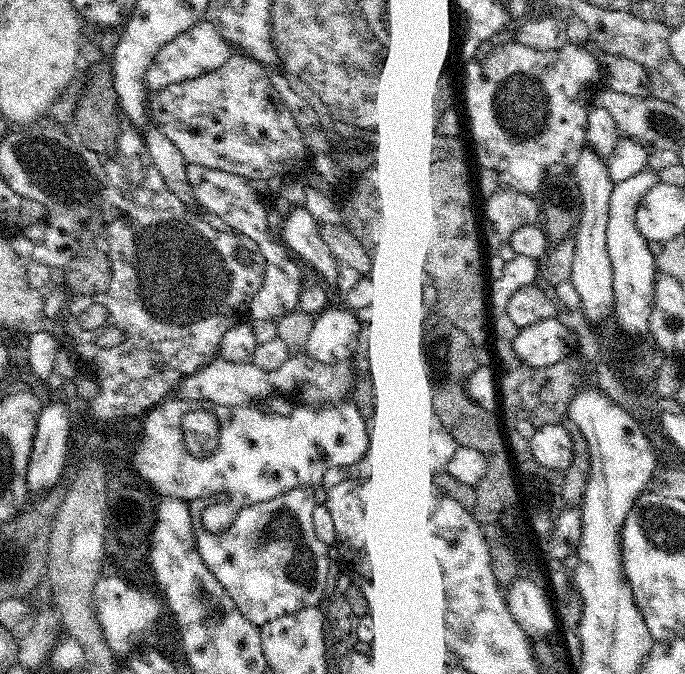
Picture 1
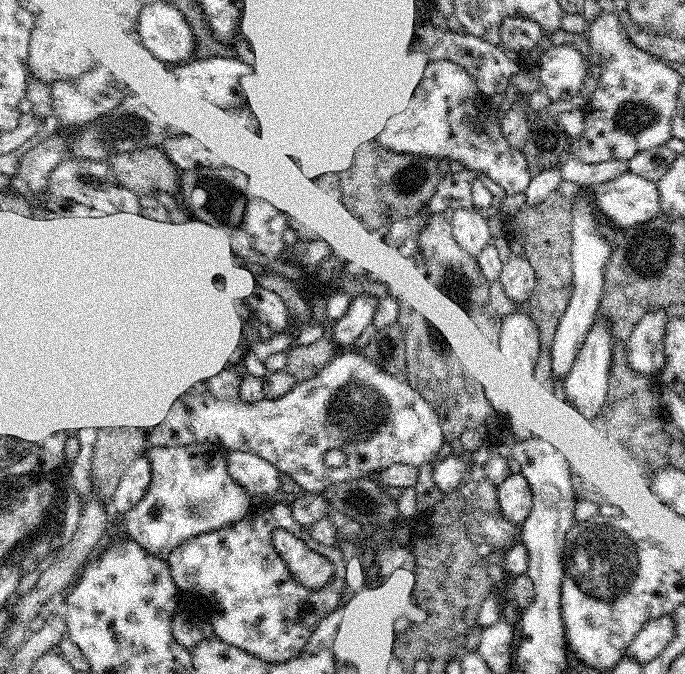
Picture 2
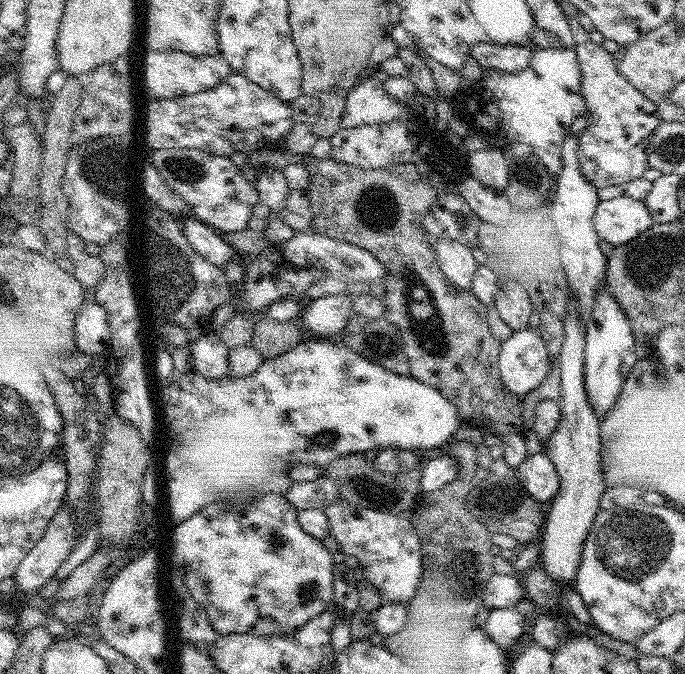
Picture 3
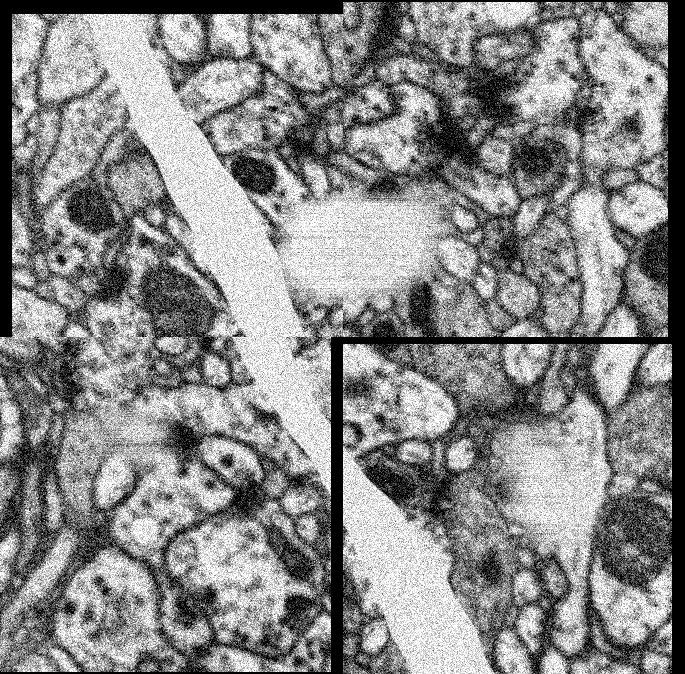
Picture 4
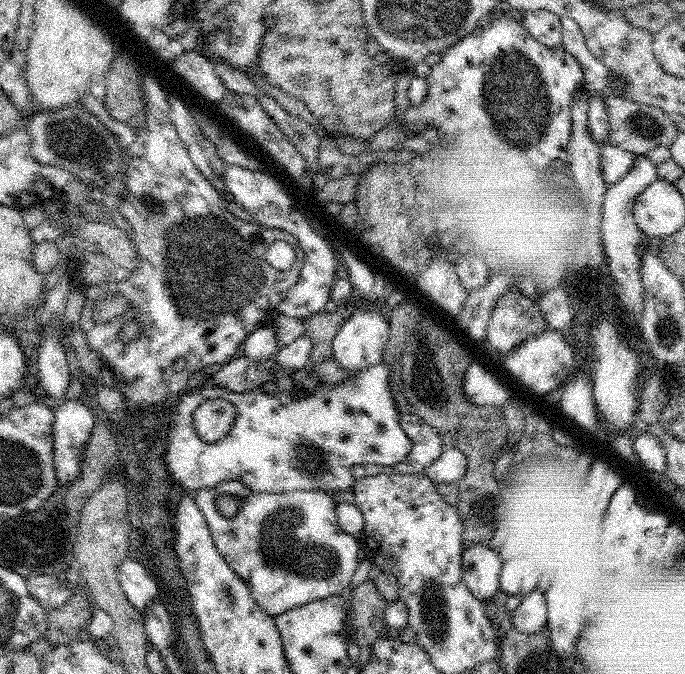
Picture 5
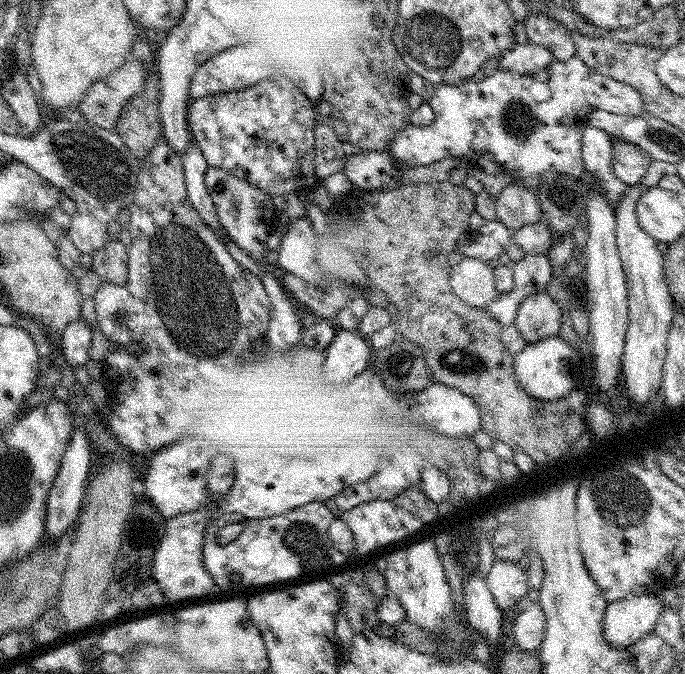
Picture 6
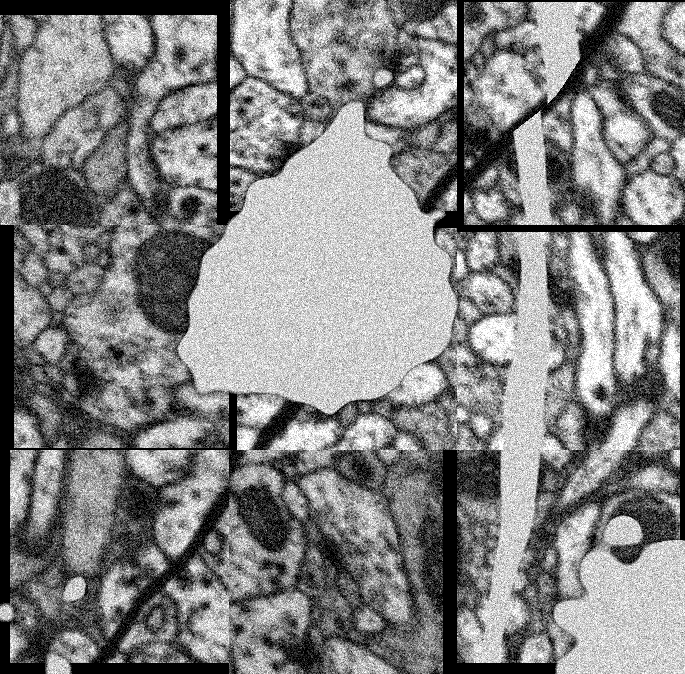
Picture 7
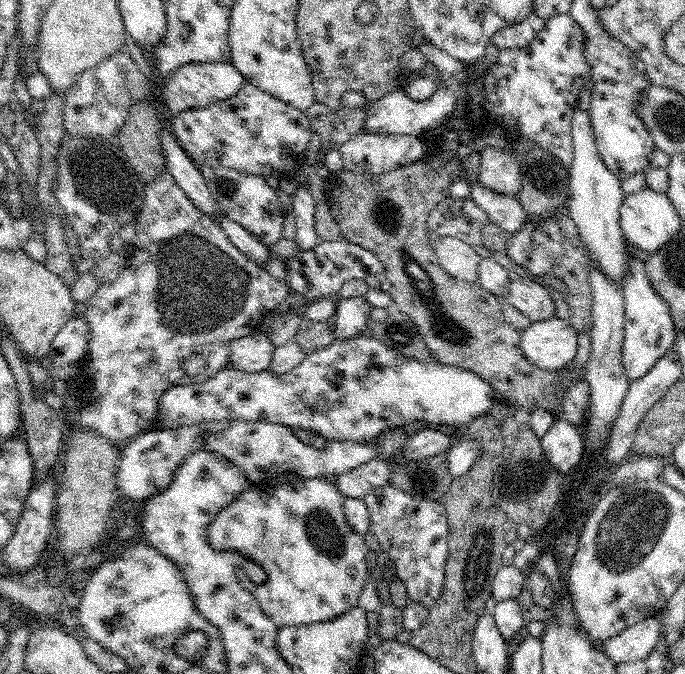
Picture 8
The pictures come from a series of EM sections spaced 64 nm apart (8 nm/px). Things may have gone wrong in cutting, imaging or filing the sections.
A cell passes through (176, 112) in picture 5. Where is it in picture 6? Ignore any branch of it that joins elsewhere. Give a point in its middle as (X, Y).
(195, 166)

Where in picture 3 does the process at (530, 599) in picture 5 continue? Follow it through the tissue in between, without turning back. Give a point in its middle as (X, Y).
(531, 672)

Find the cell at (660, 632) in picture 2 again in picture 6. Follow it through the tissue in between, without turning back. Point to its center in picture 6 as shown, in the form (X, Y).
(627, 622)

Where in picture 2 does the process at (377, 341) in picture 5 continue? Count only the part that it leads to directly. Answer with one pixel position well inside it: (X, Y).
(350, 328)

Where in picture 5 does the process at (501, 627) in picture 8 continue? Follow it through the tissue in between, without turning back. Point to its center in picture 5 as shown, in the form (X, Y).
(521, 574)

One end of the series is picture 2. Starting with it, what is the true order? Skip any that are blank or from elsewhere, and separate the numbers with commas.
2, 4, 3, 8, 7, 6, 1, 5

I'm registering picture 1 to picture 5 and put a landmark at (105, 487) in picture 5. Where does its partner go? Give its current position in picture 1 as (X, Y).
(82, 488)

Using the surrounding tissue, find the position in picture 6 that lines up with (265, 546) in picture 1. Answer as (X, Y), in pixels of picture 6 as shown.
(274, 555)

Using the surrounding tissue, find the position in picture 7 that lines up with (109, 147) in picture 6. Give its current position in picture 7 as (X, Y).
(68, 185)

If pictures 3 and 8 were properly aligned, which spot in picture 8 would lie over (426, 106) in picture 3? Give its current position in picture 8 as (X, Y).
(447, 109)

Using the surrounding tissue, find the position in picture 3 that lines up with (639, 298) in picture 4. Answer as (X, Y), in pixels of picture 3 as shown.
(619, 309)

